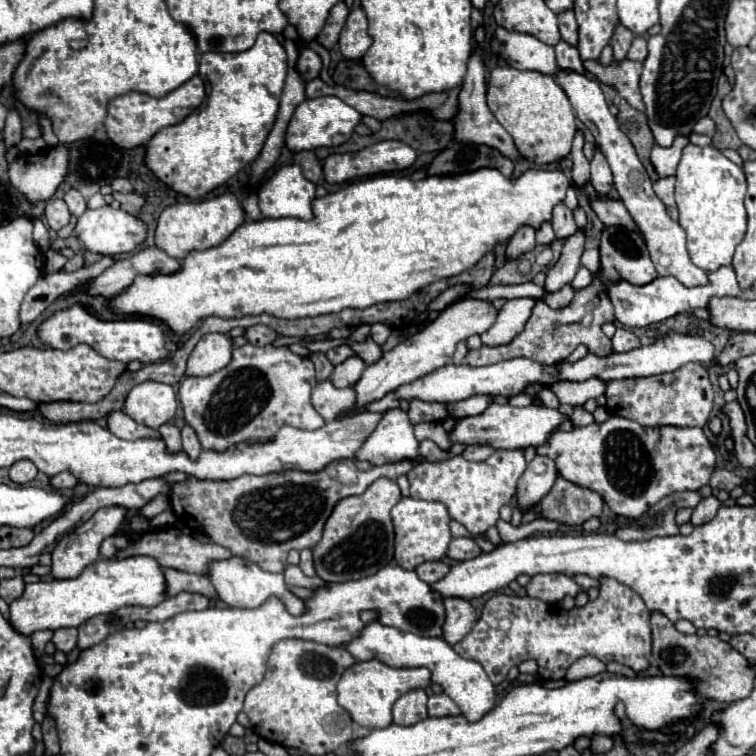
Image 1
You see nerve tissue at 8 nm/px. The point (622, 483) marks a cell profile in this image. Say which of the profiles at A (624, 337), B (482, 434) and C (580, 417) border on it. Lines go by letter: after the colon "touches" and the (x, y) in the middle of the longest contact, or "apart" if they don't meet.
A: apart
B: touches (548, 441)
C: touches (584, 425)

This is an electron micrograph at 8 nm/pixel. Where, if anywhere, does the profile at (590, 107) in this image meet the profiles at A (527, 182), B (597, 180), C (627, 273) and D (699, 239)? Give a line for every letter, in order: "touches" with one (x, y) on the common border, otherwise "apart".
A: apart
B: touches (607, 163)
C: touches (648, 252)
D: touches (687, 249)

